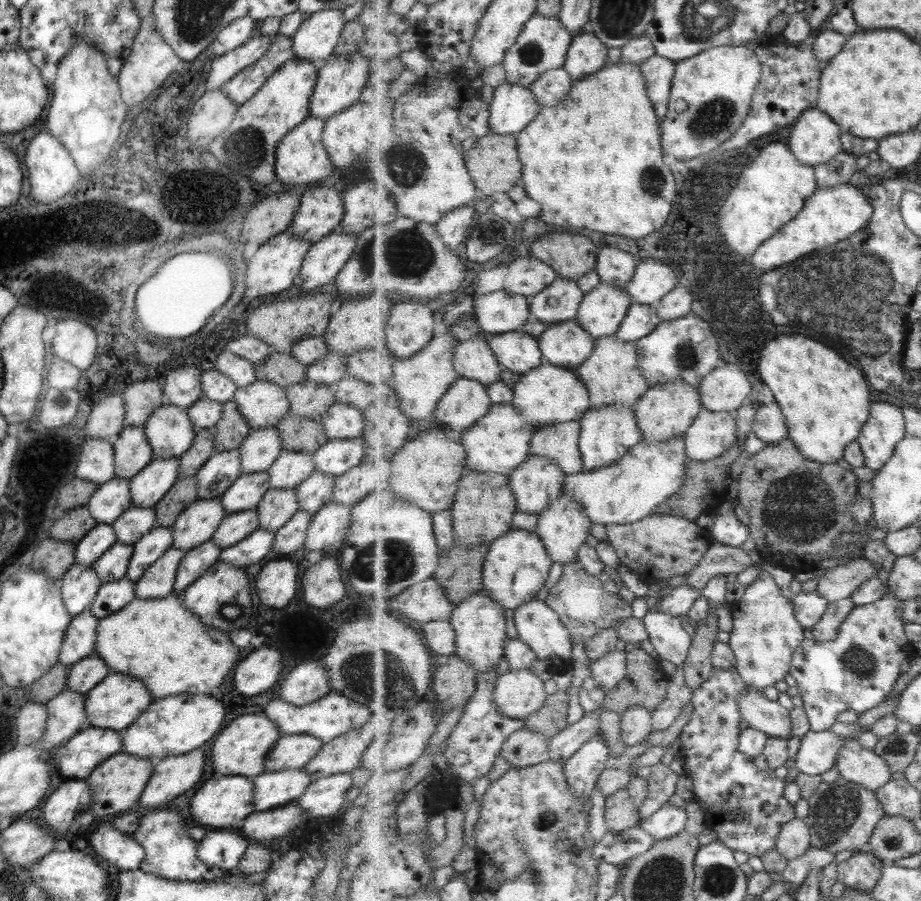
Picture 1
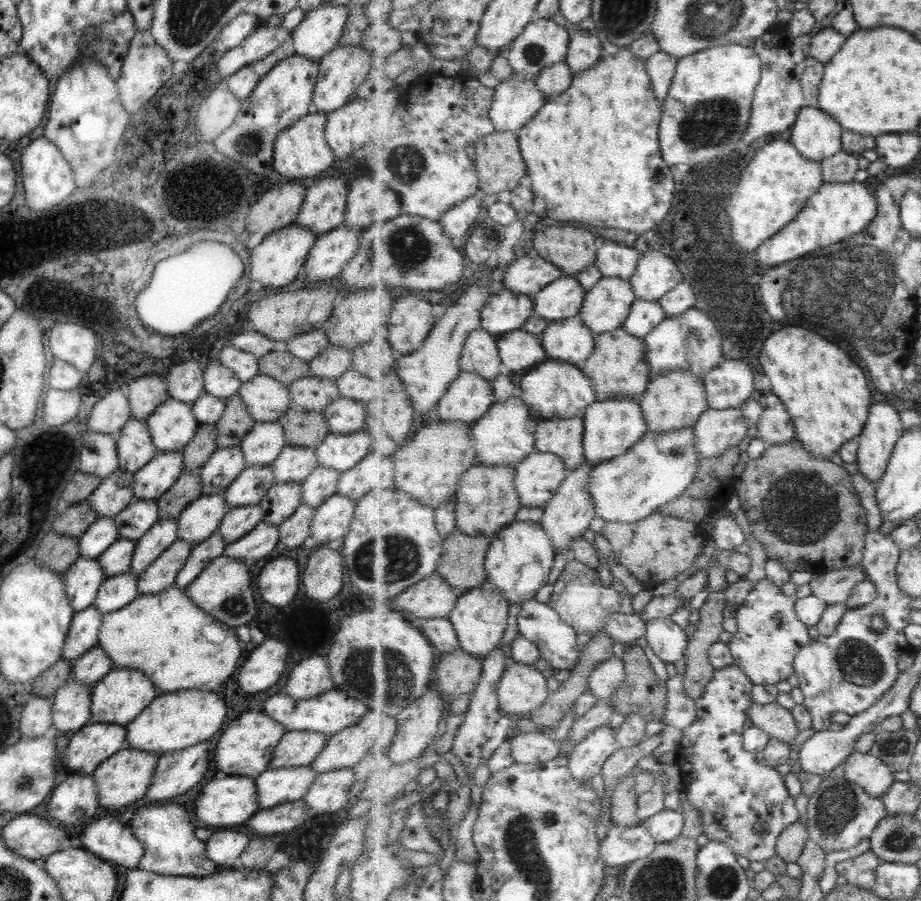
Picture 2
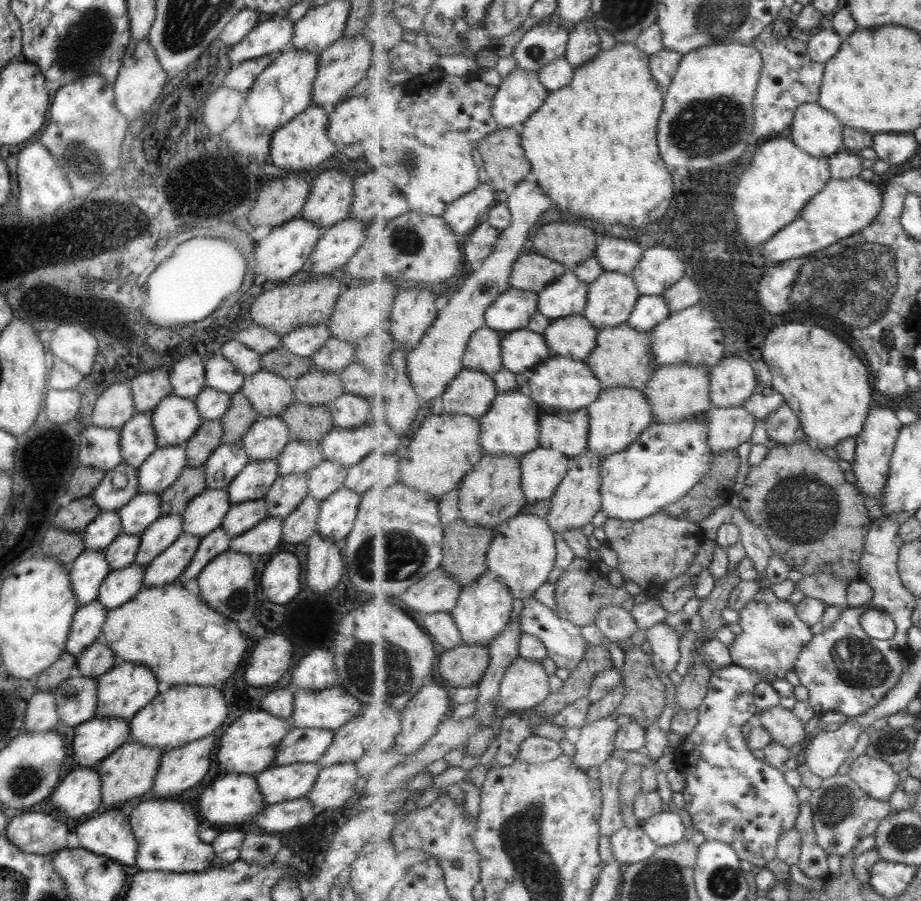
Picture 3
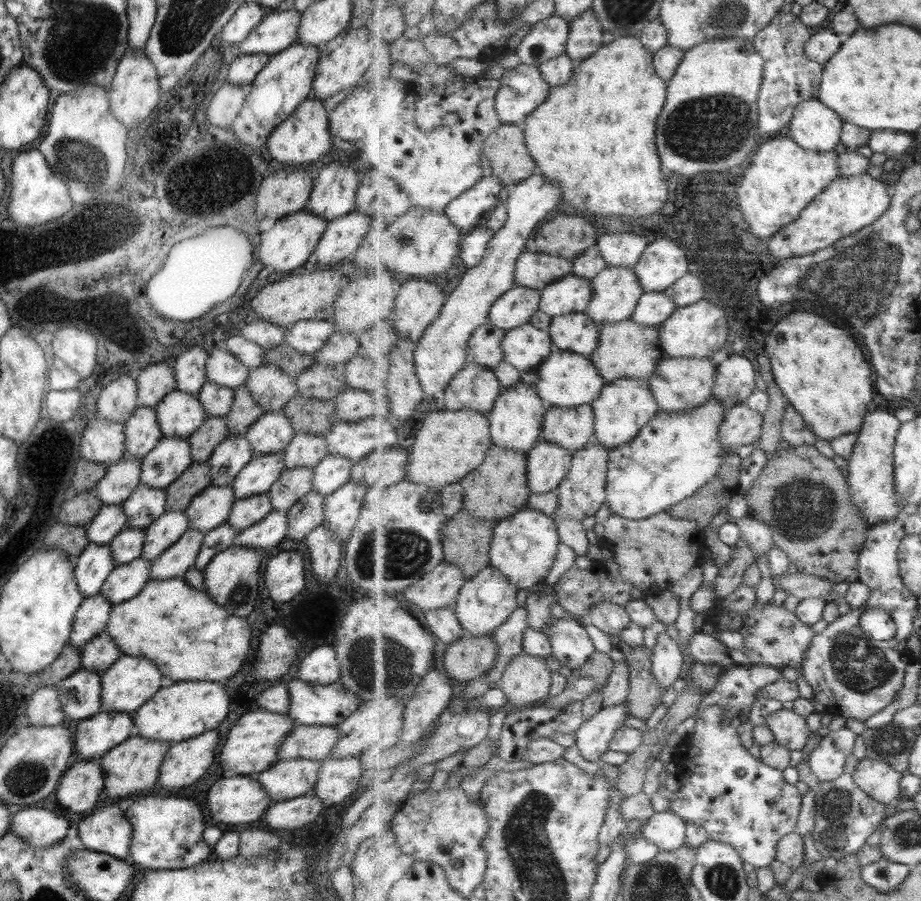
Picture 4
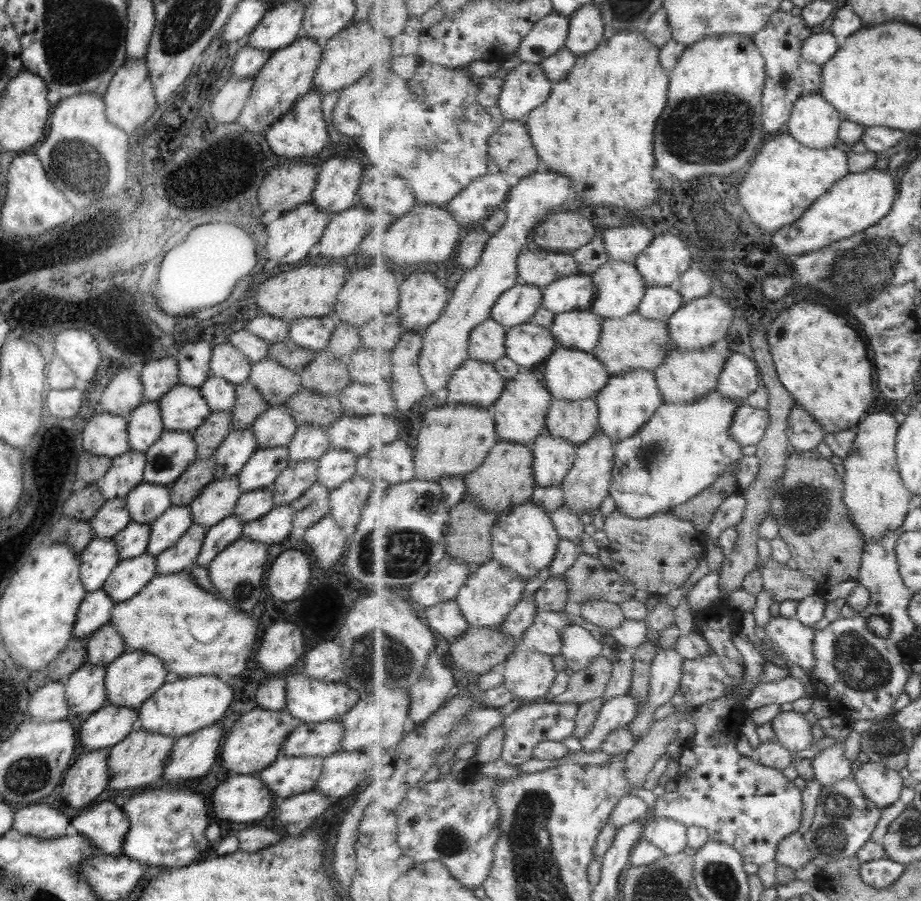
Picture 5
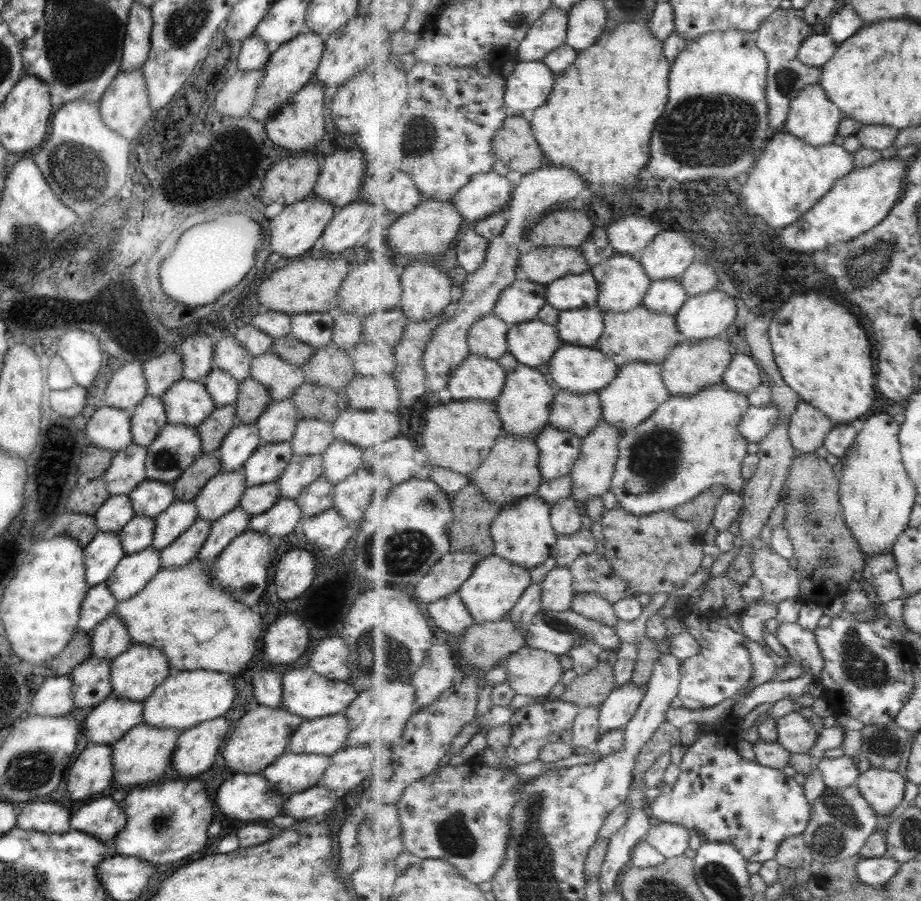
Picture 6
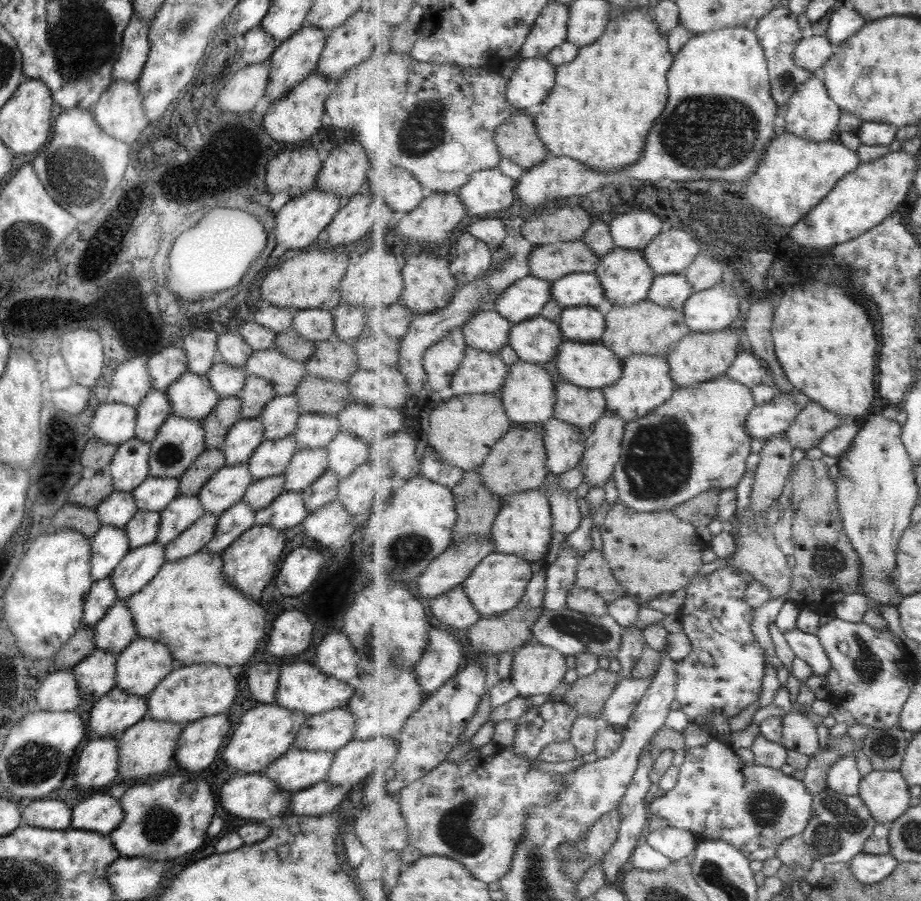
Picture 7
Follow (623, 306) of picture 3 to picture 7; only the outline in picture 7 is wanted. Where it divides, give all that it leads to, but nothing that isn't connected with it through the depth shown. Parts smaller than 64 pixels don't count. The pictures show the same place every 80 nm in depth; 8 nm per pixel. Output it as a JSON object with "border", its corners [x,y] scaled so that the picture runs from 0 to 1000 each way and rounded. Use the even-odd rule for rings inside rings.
{"border":[[[670,272],[658,285],[651,287],[651,293],[646,303],[655,314],[661,335],[674,340],[691,339],[693,335],[702,332],[712,307],[699,281],[695,281],[693,277],[674,275]]]}

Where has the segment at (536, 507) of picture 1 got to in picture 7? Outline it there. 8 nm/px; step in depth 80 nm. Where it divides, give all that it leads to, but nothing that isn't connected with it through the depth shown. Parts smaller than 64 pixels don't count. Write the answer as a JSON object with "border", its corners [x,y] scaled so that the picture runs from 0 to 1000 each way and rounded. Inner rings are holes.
{"border":[[[600,463],[590,472],[592,499],[595,501],[596,526],[610,528],[626,521],[635,505],[638,486],[631,475]]]}

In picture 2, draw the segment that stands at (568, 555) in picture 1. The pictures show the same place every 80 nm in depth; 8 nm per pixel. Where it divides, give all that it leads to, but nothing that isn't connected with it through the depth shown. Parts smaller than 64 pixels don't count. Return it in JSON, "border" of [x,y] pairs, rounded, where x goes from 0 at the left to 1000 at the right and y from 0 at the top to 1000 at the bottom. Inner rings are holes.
{"border":[[[636,513],[631,515],[626,522],[618,523],[617,529],[611,534],[611,539],[603,552],[595,558],[591,565],[591,572],[587,576],[588,585],[595,590],[599,597],[602,607],[605,613],[609,609],[620,613],[619,606],[621,602],[635,593],[635,588],[640,588],[643,577],[647,574],[647,564],[644,559],[644,550],[637,546],[637,538],[641,537],[642,525],[646,523],[647,517]]]}

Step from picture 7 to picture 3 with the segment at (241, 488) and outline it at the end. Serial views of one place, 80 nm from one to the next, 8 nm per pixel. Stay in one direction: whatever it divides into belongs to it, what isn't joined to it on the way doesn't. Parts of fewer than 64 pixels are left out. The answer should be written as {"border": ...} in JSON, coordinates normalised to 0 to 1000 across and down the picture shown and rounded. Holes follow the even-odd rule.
{"border":[[[223,543],[205,557],[195,570],[198,590],[211,596],[221,596],[239,584],[250,562],[245,543]]]}

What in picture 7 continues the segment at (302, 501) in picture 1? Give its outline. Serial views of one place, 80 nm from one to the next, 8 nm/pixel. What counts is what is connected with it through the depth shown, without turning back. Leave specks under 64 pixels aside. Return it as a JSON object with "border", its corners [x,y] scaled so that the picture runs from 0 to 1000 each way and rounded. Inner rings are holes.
{"border":[[[367,482],[355,493],[355,522],[359,522],[368,532],[381,527],[381,524],[398,511],[400,493],[392,491],[383,482]]]}

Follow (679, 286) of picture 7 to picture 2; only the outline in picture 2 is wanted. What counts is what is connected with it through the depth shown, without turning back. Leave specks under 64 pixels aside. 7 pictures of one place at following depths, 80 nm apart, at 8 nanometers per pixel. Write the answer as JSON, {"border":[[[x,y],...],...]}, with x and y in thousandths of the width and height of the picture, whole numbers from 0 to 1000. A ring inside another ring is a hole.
{"border":[[[692,332],[676,364],[699,376],[723,352],[722,343],[716,334]]]}

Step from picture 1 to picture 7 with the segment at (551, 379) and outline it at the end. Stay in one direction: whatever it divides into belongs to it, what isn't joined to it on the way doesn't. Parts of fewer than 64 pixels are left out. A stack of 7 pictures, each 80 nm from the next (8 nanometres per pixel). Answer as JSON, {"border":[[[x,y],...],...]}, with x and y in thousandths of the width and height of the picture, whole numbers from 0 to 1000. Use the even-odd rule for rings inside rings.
{"border":[[[615,377],[608,384],[605,411],[610,420],[631,431],[655,432],[673,422],[679,402],[653,380]]]}

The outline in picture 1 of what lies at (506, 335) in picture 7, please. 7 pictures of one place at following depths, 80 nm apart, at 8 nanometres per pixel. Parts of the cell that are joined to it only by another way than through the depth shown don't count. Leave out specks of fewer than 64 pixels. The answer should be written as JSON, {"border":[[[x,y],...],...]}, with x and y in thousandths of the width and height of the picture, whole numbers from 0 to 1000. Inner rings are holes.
{"border":[[[522,373],[496,383],[493,405],[501,418],[518,421],[523,427],[544,423],[547,410],[528,375]]]}

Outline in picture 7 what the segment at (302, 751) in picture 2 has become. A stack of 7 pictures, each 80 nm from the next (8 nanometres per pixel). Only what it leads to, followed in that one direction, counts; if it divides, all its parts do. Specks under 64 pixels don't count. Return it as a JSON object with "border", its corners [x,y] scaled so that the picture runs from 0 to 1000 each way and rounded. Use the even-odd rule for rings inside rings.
{"border":[[[376,784],[341,792],[329,800],[317,829],[363,835],[382,820],[384,799]]]}

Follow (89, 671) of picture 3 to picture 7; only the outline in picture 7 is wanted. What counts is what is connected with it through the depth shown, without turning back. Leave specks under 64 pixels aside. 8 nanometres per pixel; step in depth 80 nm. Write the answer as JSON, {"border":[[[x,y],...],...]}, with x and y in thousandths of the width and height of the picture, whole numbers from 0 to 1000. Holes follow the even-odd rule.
{"border":[[[125,665],[107,690],[101,695],[102,716],[114,724],[127,727],[148,706],[147,694],[137,666]]]}

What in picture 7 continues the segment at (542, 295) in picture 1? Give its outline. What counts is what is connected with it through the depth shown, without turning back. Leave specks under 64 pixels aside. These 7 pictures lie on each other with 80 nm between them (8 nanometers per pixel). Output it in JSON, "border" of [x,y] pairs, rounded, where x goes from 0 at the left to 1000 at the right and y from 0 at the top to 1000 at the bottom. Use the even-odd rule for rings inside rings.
{"border":[[[620,303],[599,314],[599,331],[607,340],[647,341],[660,333],[648,303]]]}

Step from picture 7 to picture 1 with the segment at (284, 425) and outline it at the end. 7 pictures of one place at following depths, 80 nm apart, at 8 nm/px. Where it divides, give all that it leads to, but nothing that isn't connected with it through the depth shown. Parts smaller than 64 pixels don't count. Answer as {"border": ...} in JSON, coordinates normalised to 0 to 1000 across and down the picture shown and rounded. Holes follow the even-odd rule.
{"border":[[[281,475],[268,482],[257,499],[264,526],[288,524],[306,502],[305,488],[299,475]]]}

